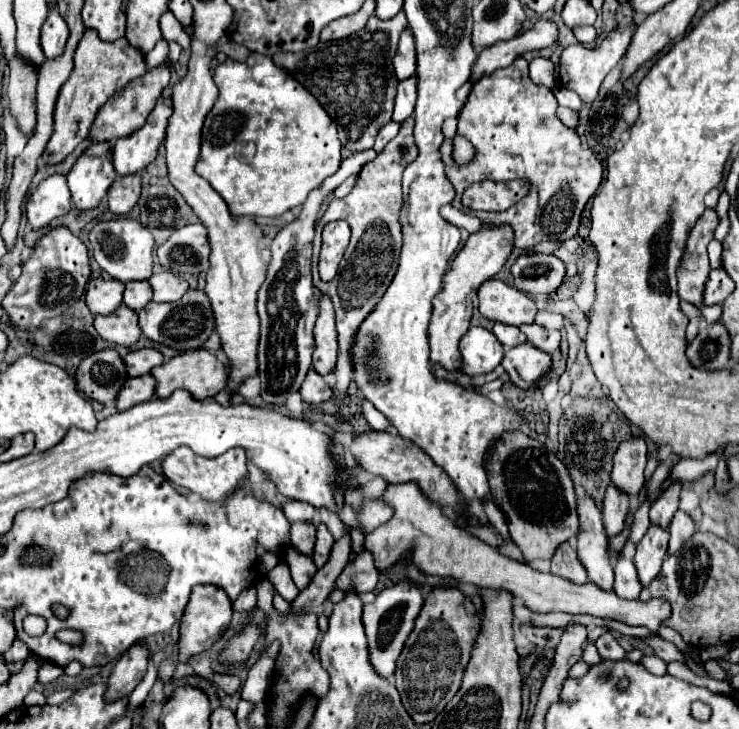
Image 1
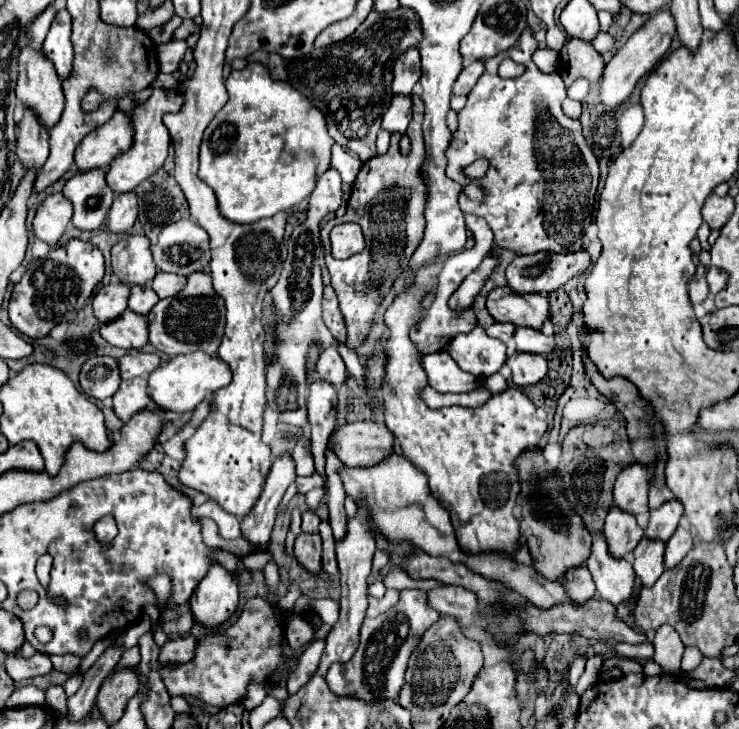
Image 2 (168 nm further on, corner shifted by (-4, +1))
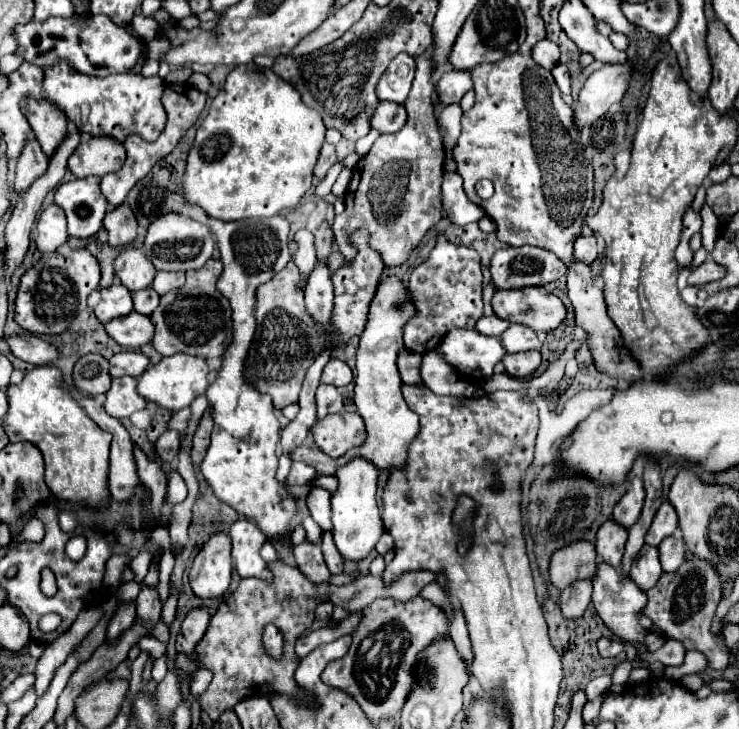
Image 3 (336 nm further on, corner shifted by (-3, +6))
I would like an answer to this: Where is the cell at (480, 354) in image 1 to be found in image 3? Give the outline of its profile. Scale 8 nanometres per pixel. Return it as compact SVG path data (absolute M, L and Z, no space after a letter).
M451 329L437 351L443 359L469 379L487 379L503 359L505 349L499 339L475 333L475 329Z

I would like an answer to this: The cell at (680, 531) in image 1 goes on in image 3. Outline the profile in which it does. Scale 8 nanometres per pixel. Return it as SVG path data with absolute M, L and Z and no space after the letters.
M665 537L659 545L659 559L665 573L673 573L685 561L685 545L681 537Z

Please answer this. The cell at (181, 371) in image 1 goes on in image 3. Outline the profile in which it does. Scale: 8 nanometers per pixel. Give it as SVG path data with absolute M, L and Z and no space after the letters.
M175 353L175 355L163 357L155 365L149 365L147 371L139 377L137 391L139 391L139 395L143 399L153 401L159 407L175 413L175 411L179 411L183 407L189 407L197 395L207 391L207 387L209 387L207 375L209 375L209 367L207 367L207 361L203 361L203 357Z

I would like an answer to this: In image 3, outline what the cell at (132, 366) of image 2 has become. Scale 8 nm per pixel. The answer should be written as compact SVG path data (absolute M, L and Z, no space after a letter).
M123 351L117 353L109 359L109 375L111 377L139 377L149 365L149 357L143 353L135 353L135 351Z

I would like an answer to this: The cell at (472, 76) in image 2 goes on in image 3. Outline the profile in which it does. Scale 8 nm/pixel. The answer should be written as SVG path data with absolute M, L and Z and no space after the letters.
M445 69L437 83L435 83L435 101L437 105L451 105L451 103L459 103L461 97L473 87L471 83L471 75L469 73L459 73L455 69Z

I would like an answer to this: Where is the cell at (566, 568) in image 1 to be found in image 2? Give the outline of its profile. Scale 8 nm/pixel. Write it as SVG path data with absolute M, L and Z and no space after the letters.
M586 564L576 566L576 568L570 568L562 576L562 584L566 586L570 600L576 602L576 604L582 604L582 602L590 600L596 594L596 588L594 588L590 570L586 568Z

